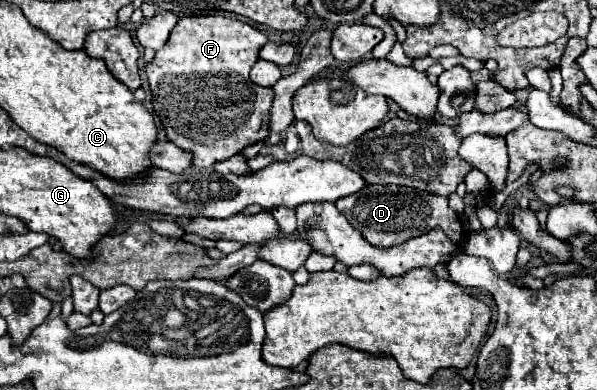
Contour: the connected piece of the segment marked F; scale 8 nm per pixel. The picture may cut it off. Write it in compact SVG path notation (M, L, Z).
M184 16L184 18L178 20L178 24L174 26L174 30L170 32L168 42L156 52L154 60L146 64L146 74L148 74L148 80L150 80L150 90L154 92L154 112L162 120L162 124L166 128L166 134L168 134L168 140L174 142L176 146L182 146L184 150L190 150L194 154L194 168L210 168L212 164L228 160L230 156L242 152L246 146L256 144L256 142L268 138L268 134L270 134L270 108L272 108L274 94L272 94L272 88L262 88L262 86L258 86L258 84L254 84L250 80L250 68L258 60L258 52L260 52L260 48L266 42L268 42L266 34L262 34L260 30L256 30L250 24L240 22L236 18L226 18L226 16Z

